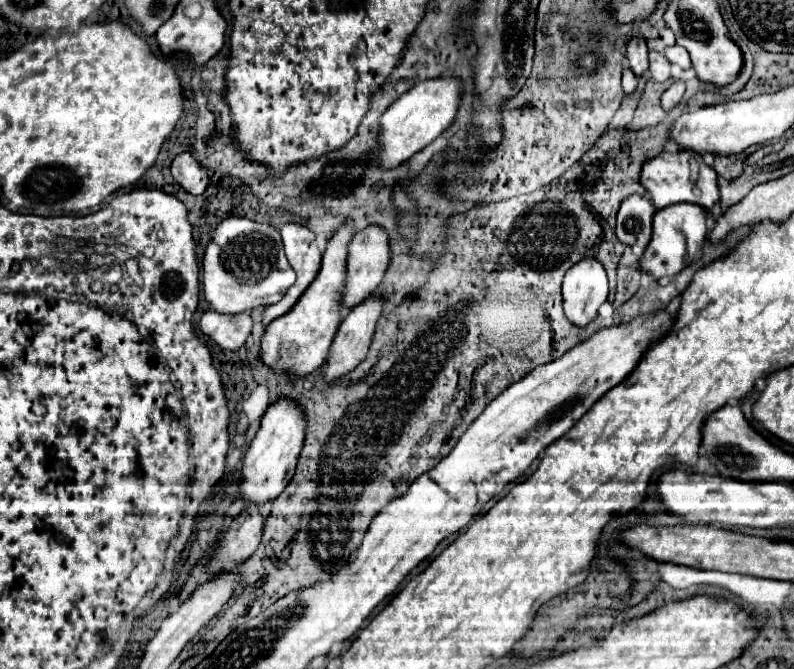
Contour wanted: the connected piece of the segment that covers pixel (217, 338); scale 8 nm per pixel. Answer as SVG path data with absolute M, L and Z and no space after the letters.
M206 311L200 319L200 331L208 335L222 349L238 351L246 343L246 337L252 331L252 317L248 313L228 317Z

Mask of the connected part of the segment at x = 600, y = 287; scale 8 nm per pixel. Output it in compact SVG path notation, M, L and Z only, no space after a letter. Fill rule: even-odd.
M596 259L578 261L564 275L564 315L576 327L586 327L608 297L608 277Z

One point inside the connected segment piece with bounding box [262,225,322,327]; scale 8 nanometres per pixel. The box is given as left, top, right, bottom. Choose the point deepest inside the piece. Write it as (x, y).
(300, 245)

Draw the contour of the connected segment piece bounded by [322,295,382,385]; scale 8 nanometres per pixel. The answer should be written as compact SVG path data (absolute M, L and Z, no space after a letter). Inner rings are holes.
M372 295L372 297L368 297L368 301L364 301L362 305L356 305L356 309L352 309L342 319L342 323L336 331L336 337L332 341L330 353L326 357L326 369L322 373L322 381L326 385L334 385L340 377L350 373L352 369L356 369L364 361L368 347L370 347L370 341L372 341L372 335L374 335L374 329L376 329L376 323L380 319L380 311L382 311L382 305L380 305L380 301L376 301L376 295Z

